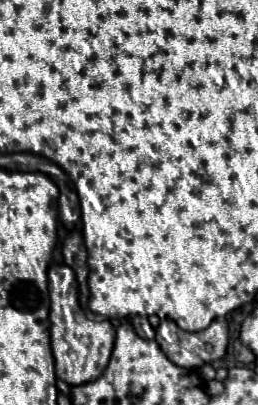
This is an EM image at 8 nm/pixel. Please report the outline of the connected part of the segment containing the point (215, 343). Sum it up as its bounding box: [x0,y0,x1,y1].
[155,317,229,369]

